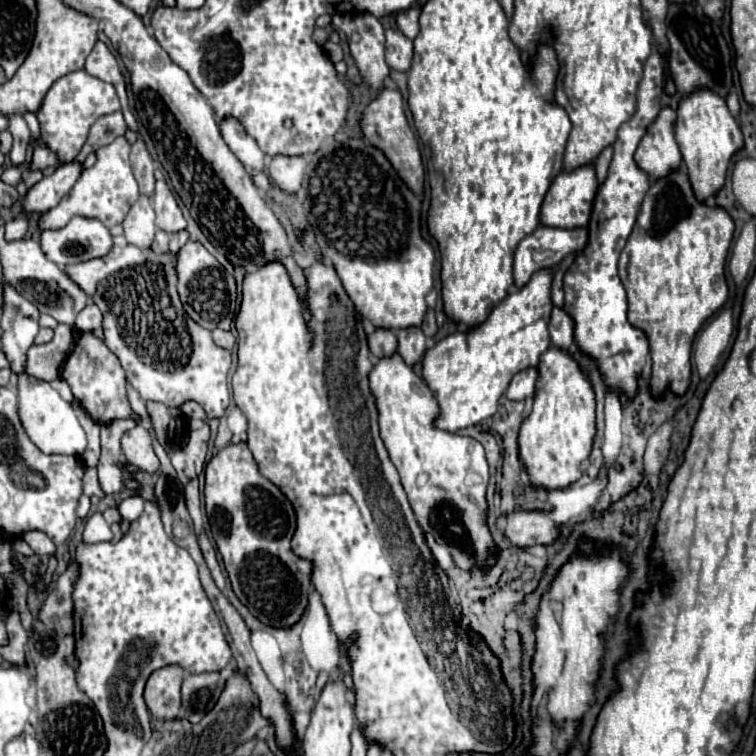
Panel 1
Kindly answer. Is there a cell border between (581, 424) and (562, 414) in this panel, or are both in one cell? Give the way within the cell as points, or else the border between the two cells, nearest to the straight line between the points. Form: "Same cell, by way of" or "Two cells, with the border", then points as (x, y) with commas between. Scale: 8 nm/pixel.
Same cell, by way of (576, 419)

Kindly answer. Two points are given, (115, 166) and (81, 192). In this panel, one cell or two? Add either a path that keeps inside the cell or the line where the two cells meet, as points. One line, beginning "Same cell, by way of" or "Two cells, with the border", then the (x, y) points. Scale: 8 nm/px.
Same cell, by way of (96, 178)

